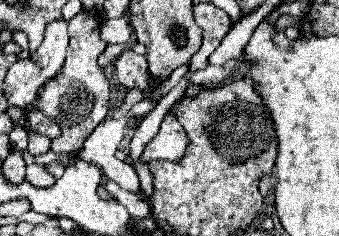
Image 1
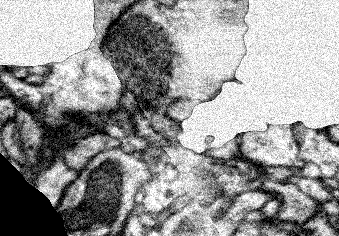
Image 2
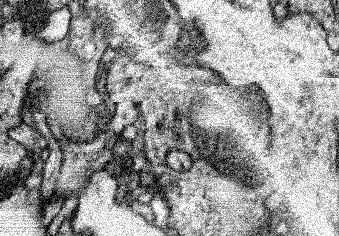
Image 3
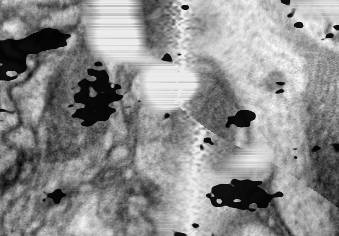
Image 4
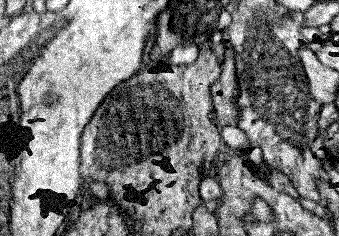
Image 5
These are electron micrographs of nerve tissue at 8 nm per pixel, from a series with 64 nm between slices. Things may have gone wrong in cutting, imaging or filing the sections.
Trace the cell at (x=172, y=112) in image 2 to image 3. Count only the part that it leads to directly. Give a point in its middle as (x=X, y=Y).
(x=179, y=161)

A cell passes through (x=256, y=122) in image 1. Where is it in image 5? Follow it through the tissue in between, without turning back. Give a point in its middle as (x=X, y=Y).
(x=157, y=138)

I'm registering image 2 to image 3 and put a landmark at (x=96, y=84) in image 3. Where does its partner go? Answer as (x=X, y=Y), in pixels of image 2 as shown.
(x=170, y=212)

